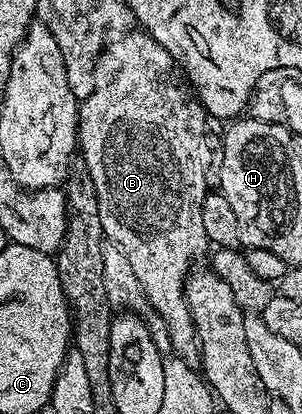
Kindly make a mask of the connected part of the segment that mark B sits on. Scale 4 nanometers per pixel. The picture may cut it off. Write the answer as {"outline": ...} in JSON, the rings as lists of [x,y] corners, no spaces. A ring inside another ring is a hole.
{"outline":[[[143,29],[135,30],[130,32],[129,35],[122,36],[121,39],[114,40],[115,38],[113,38],[98,57],[94,69],[94,89],[90,93],[90,97],[83,99],[78,107],[78,151],[81,156],[84,154],[82,162],[85,169],[90,173],[90,181],[94,181],[94,189],[98,193],[98,217],[102,221],[105,240],[111,246],[120,247],[122,253],[126,253],[130,266],[133,267],[134,273],[138,276],[138,285],[142,285],[142,289],[146,293],[148,304],[152,306],[153,311],[160,314],[162,321],[166,321],[166,329],[170,329],[173,352],[192,365],[197,362],[198,348],[196,346],[194,321],[184,296],[184,283],[193,270],[194,264],[192,262],[204,250],[207,252],[210,247],[206,237],[206,228],[202,226],[202,201],[204,196],[209,194],[210,188],[206,177],[202,173],[201,159],[198,154],[202,137],[206,134],[206,127],[204,127],[206,112],[200,100],[196,98],[196,93],[192,90],[192,84],[189,83],[180,66],[174,61],[174,57],[170,57],[170,53],[166,53],[166,49],[162,49],[162,45],[158,45],[158,41],[154,41],[154,37],[149,35],[147,31]]]}

